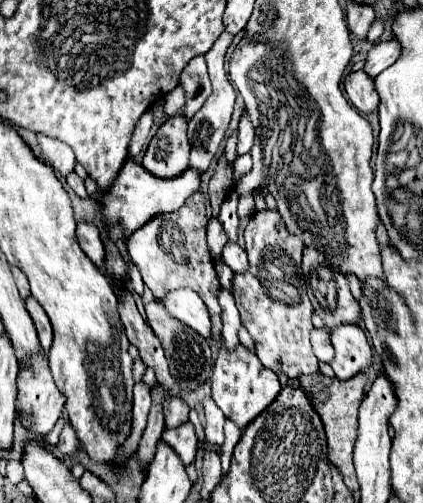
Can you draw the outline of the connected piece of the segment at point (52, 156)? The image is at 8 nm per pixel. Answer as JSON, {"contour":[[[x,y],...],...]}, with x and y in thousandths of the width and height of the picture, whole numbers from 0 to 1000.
{"contour":[[[90,268],[90,284],[99,292],[99,308],[104,316],[147,348],[165,348],[175,340],[175,328],[180,328],[180,316],[175,316],[175,304],[170,296],[137,280],[137,276],[123,276],[123,272],[109,272],[109,268]]]}

